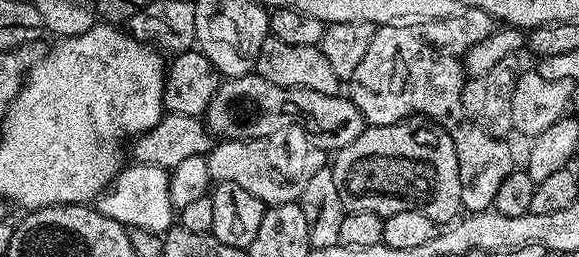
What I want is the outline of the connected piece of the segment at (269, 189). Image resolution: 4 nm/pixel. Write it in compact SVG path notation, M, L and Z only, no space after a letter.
M297 124L272 132L263 138L222 140L205 155L208 172L215 183L240 184L267 207L285 202L298 202L308 180L327 165L328 154Z

